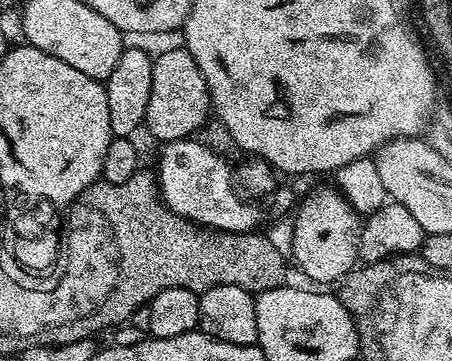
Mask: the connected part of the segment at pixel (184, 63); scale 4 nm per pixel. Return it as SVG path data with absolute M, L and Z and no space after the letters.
M183 46L172 48L153 59L154 79L150 82L150 106L146 106L146 132L159 142L169 140L186 140L197 135L196 131L210 120L212 99L206 86L206 78L202 78L202 70L198 70L198 62Z

